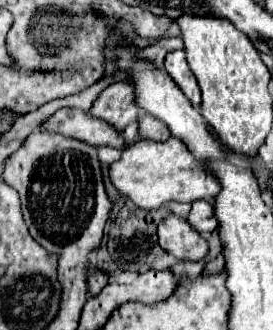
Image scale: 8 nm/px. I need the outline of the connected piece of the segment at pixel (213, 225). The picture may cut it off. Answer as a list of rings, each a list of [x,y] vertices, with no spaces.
[[[203,199],[195,201],[187,219],[193,225],[193,229],[197,229],[201,235],[209,235],[217,229],[217,217],[211,201],[203,201]]]

